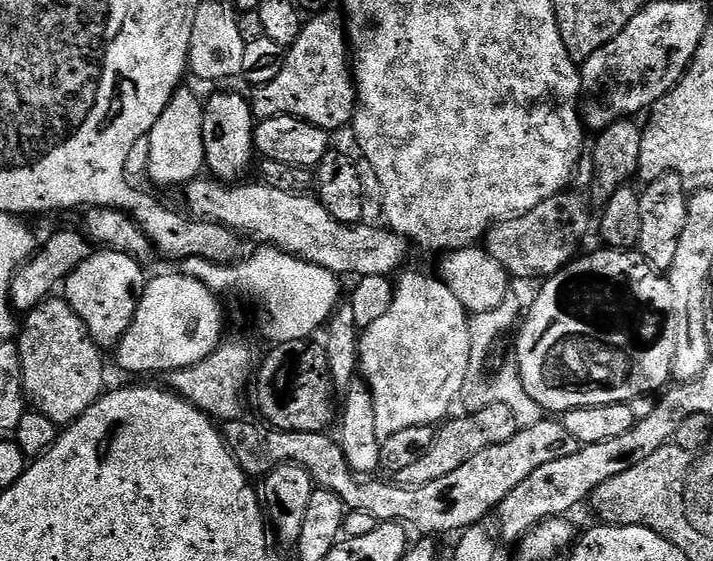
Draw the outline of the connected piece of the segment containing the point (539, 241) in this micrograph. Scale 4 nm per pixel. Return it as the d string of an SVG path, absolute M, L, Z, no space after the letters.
M565 190L554 198L546 198L546 202L526 214L492 225L482 244L490 258L507 270L509 277L543 282L577 259L587 232L588 208L583 198L575 196L572 190Z

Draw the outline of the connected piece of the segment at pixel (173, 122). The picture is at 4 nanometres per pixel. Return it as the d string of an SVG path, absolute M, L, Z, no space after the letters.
M181 86L170 98L166 110L162 110L162 118L154 122L146 137L150 142L147 179L152 179L156 184L187 186L205 171L203 118L204 104L201 98L199 100L188 86Z

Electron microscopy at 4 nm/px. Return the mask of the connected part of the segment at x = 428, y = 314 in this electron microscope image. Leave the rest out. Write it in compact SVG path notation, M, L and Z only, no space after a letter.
M407 272L399 277L400 281L395 281L394 295L386 314L363 329L360 337L359 371L373 394L375 425L380 441L390 438L390 434L398 434L398 430L407 430L409 426L439 425L449 415L447 412L452 403L453 406L457 403L470 362L470 314L462 302L458 302L444 281L435 275Z

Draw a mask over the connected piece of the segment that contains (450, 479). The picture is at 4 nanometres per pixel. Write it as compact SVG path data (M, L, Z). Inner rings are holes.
M248 418L230 420L223 425L222 435L228 443L228 448L232 456L240 463L245 473L250 478L263 478L270 470L274 470L283 464L297 464L302 466L312 476L313 485L317 489L325 488L329 492L329 497L343 502L345 509L349 513L361 512L364 516L369 516L372 522L381 524L402 524L409 529L417 528L420 534L428 538L441 538L447 532L459 534L466 528L472 528L475 524L484 524L485 521L495 513L496 507L510 494L521 482L526 482L534 470L546 466L550 462L561 458L567 458L580 449L578 438L566 430L566 426L559 419L543 418L534 426L517 428L516 433L506 442L498 442L498 446L486 446L486 450L478 450L474 458L469 458L458 466L451 474L446 474L446 478L437 478L435 482L429 482L427 486L421 488L403 488L401 484L389 482L379 478L361 479L352 472L346 462L346 454L343 453L339 439L328 432L291 432L290 430L278 430L270 428L263 422L251 424Z

